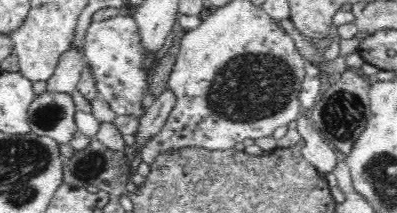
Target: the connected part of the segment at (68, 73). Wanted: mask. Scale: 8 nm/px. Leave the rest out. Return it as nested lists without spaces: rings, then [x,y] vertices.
[[[71,47],[62,54],[52,76],[46,80],[47,94],[71,94],[77,88],[81,64],[84,62],[82,51]]]

